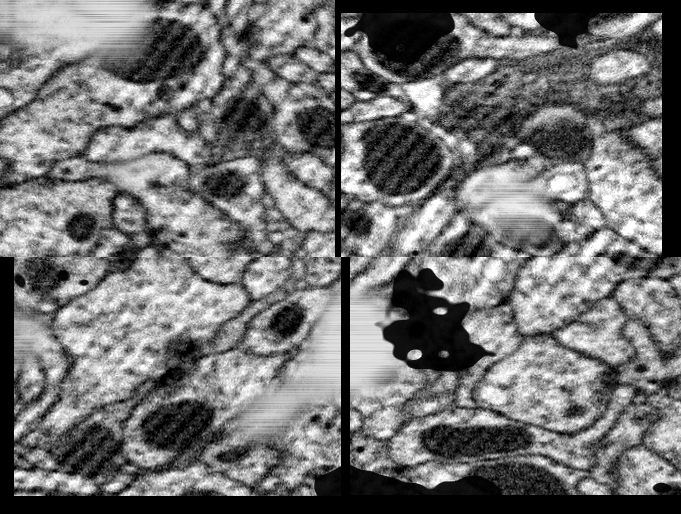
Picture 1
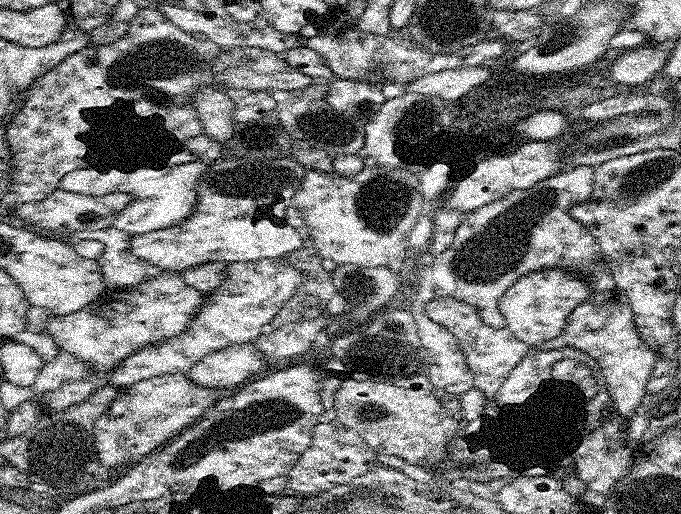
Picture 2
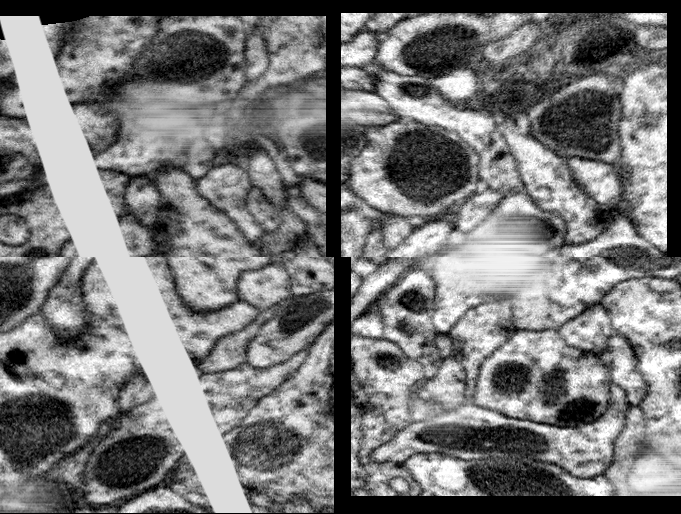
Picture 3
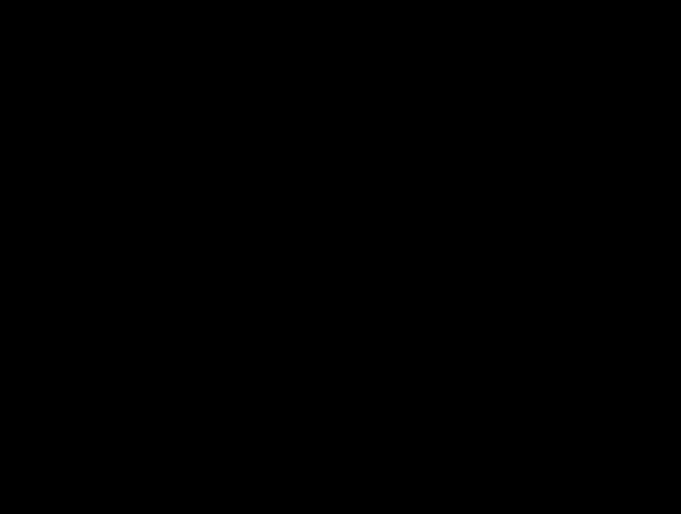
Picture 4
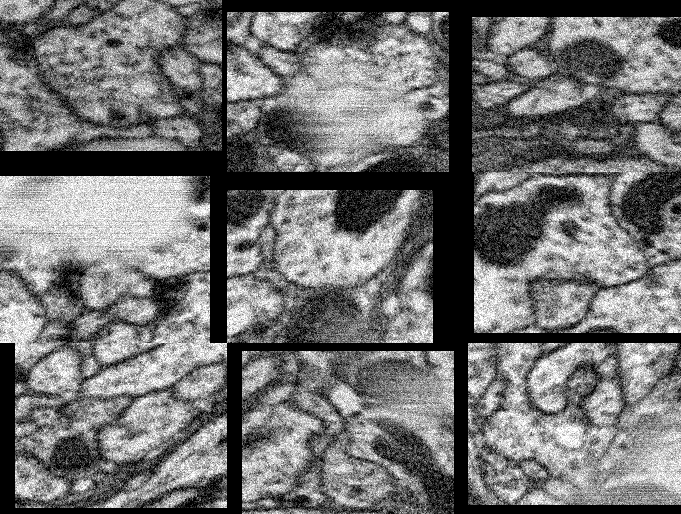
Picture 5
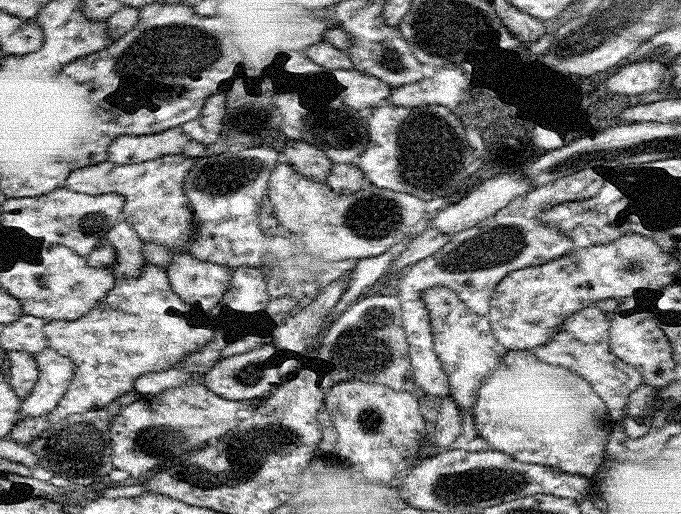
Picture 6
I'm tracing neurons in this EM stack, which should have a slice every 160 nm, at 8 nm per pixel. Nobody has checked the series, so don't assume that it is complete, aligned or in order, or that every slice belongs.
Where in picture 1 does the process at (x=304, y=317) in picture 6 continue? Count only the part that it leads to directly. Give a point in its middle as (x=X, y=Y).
(x=361, y=257)

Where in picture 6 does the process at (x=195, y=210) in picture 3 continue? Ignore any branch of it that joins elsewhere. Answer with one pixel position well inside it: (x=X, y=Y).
(x=155, y=205)

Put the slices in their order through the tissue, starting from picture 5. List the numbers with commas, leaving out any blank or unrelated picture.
5, 2, 6, 1, 3

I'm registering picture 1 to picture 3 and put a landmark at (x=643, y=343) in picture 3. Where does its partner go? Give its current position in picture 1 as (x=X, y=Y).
(x=653, y=343)

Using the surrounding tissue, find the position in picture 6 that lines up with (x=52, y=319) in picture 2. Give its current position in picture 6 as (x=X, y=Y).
(x=67, y=327)

